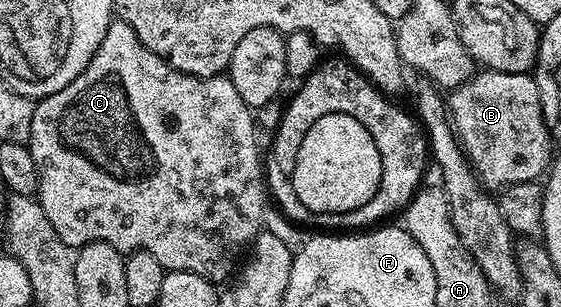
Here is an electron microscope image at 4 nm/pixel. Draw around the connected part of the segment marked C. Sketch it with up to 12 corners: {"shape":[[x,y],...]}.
{"shape":[[112,18],[38,100],[72,249],[216,285],[269,203],[252,108]]}

